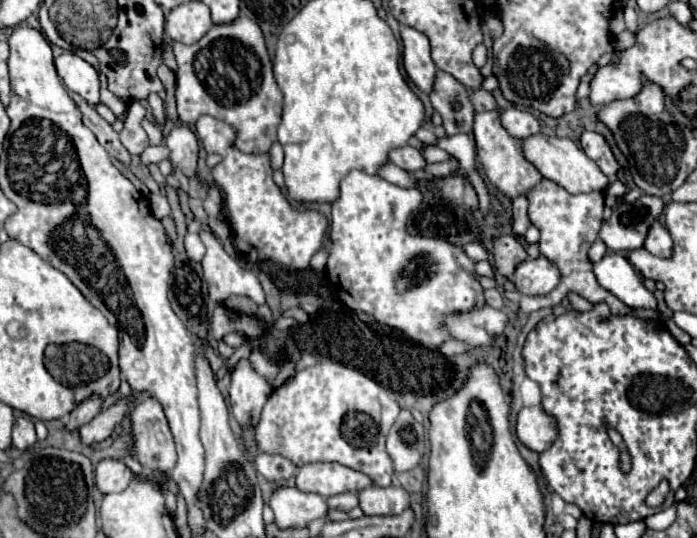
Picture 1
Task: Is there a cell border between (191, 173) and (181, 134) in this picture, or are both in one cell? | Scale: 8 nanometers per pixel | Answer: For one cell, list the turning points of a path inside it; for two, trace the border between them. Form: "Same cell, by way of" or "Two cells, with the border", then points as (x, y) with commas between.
Same cell, by way of (187, 154)

